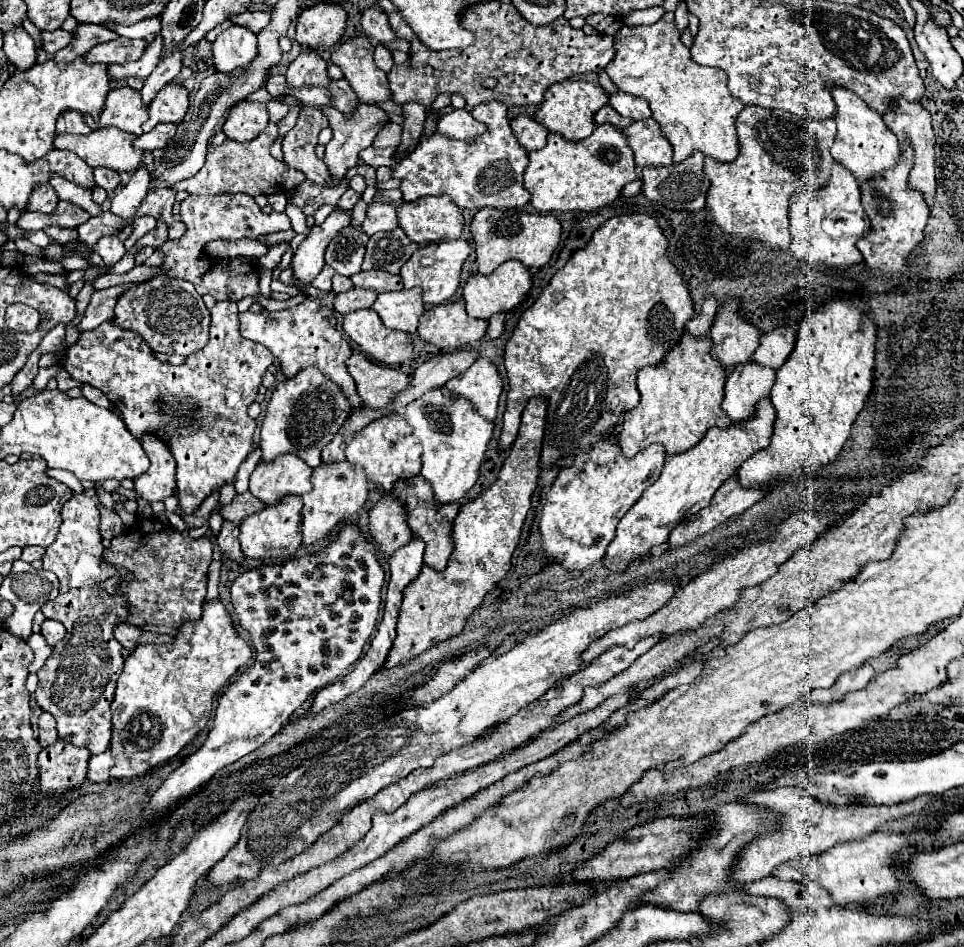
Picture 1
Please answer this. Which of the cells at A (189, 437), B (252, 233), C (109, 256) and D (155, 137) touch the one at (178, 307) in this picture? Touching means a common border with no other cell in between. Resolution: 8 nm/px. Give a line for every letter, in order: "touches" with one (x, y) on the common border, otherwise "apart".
A: touches (135, 334)
B: touches (182, 279)
C: apart
D: apart

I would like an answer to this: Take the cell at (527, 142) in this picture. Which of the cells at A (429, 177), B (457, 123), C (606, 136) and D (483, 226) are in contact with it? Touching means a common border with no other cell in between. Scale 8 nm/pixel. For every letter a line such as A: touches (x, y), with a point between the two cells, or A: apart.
A: touches (516, 138)
B: apart
C: touches (543, 147)
D: apart

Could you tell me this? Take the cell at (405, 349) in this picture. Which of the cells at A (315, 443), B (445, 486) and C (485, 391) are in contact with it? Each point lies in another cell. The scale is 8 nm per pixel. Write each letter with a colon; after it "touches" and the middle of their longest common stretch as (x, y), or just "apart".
A: apart
B: apart
C: apart

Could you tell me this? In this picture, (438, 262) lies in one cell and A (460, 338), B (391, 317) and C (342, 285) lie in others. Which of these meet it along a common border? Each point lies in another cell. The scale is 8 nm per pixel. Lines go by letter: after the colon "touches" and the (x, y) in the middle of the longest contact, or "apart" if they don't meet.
A: touches (437, 304)
B: touches (421, 293)
C: apart

